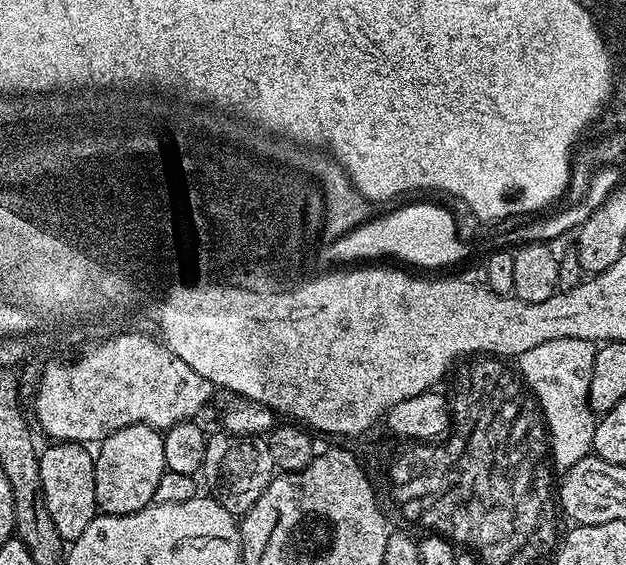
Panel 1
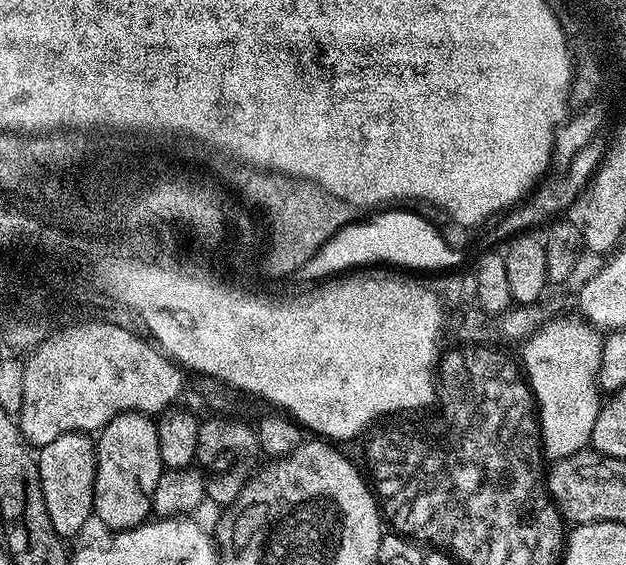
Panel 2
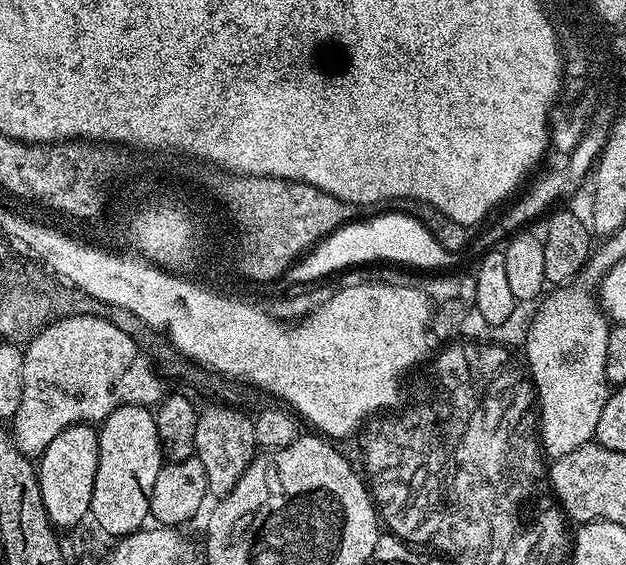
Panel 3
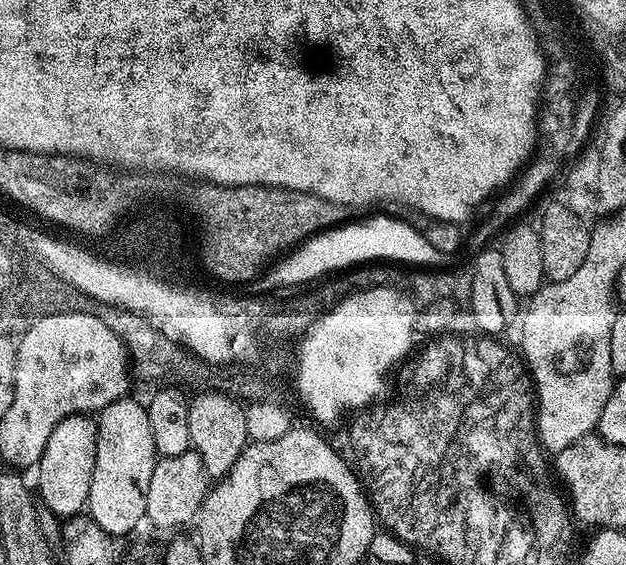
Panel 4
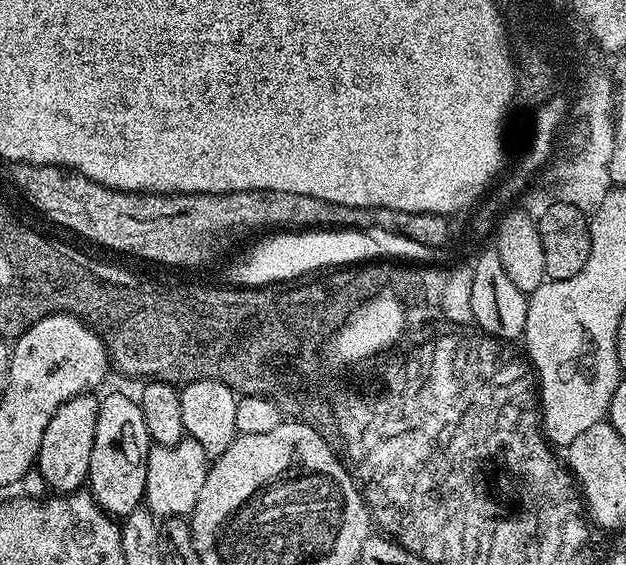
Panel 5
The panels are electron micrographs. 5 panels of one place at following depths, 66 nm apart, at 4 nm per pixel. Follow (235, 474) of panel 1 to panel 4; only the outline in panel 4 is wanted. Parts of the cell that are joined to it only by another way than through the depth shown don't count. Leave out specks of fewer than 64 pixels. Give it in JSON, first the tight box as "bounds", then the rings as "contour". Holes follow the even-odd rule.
{"bounds":[188,391,250,478],"contour":[[[197,391],[188,401],[190,410],[190,442],[192,448],[202,458],[204,473],[209,478],[225,476],[237,457],[244,452],[250,441],[246,434],[245,405],[226,391]]]}

